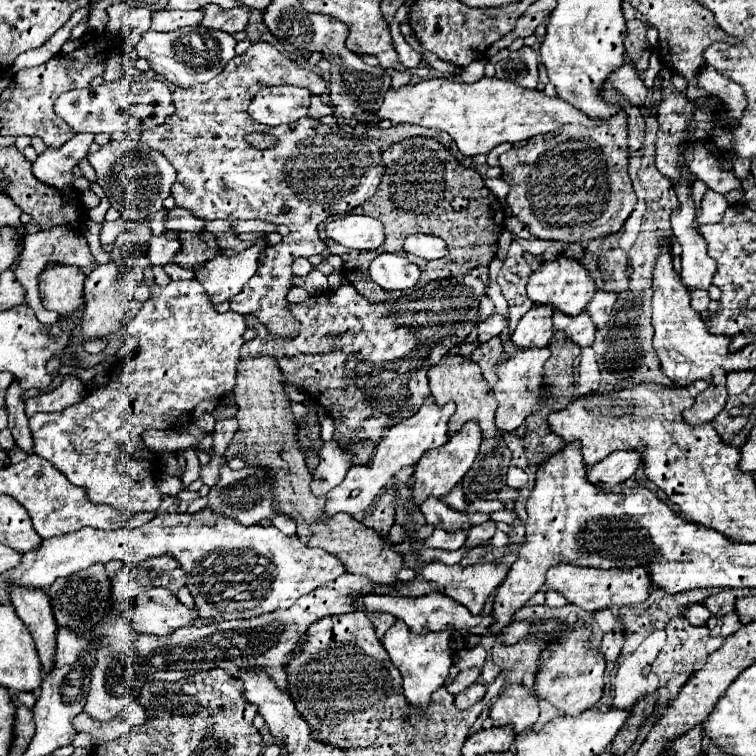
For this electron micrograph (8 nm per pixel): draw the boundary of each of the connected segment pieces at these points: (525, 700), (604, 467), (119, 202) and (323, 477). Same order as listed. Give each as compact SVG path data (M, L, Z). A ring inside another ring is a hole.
M522 684L506 686L490 706L494 726L512 726L518 734L532 728L538 720L538 696Z
M622 450L622 452L614 452L608 458L604 458L602 462L588 466L588 482L592 484L600 484L602 488L612 488L616 484L626 482L636 468L640 466L640 452L632 452L632 450Z
M130 138L120 142L108 142L98 152L92 152L88 160L96 170L98 184L102 186L110 204L118 208L122 216L136 220L144 220L146 216L162 210L164 200L170 196L170 188L176 180L176 172L172 164L162 156L162 152L148 150L140 146L140 142ZM112 176L116 176L116 180L112 180Z
M334 440L326 442L320 450L320 464L312 474L310 490L314 496L326 496L338 486L352 466L352 456L344 452Z

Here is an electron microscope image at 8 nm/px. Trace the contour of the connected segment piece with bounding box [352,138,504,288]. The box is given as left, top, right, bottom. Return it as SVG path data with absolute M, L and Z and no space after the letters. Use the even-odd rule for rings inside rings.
M408 138L404 142L392 144L382 152L382 162L386 166L386 174L378 192L364 204L354 208L352 212L366 212L368 216L380 216L380 222L386 228L386 242L382 246L384 252L392 252L404 258L414 258L412 262L420 268L422 276L416 288L422 288L430 280L460 276L476 266L488 266L496 256L498 236L502 234L504 206L498 198L484 186L480 174L472 168L464 168L454 154L444 148L438 140L432 138ZM456 194L462 194L470 200L470 206L462 212L456 212L450 202ZM410 234L434 234L434 236L454 236L446 238L448 256L434 262L424 262L402 250L402 242Z

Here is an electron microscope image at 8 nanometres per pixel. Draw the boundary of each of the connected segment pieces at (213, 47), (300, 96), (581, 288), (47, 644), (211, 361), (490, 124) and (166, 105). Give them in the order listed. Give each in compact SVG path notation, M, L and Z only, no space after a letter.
M186 26L176 32L152 32L152 30L146 32L138 42L136 52L140 58L146 58L152 70L162 74L170 84L188 88L218 76L224 70L224 66L236 56L234 48L236 48L236 40L232 34L212 28Z
M298 86L260 88L248 108L248 114L266 126L290 124L308 114L310 96L310 90Z
M560 254L556 260L540 264L540 268L536 272L532 272L530 280L528 280L528 298L530 300L534 300L536 304L550 304L568 316L578 316L586 308L586 304L590 302L594 292L596 292L596 284L592 280L590 272L584 268L584 264L580 264L574 258L566 258L564 254Z
M12 588L12 600L20 620L30 630L40 662L46 672L54 666L54 648L56 648L56 620L52 616L50 600L44 590L36 588Z
M192 278L192 280L178 280L178 282L170 282L166 288L160 288L160 286L154 286L152 288L152 294L150 298L144 302L142 310L134 316L132 324L130 324L130 334L138 338L140 346L138 346L138 354L134 354L130 360L126 360L120 368L118 374L114 374L108 382L108 386L104 388L98 388L98 390L92 390L82 402L62 410L62 412L52 412L52 414L36 414L30 418L30 432L32 432L32 438L34 438L34 454L42 456L44 460L52 462L74 486L80 486L86 490L88 494L88 500L94 502L94 504L108 504L116 510L122 510L126 514L138 514L138 512L158 512L160 504L162 504L162 492L158 490L156 482L158 482L158 470L154 468L154 460L146 460L146 458L134 458L132 456L132 450L146 450L144 442L142 442L142 434L146 430L170 430L170 428L176 428L176 426L184 426L190 418L190 414L194 412L194 408L204 402L204 400L220 400L222 396L226 396L228 392L234 390L234 384L236 384L236 364L238 364L238 358L240 358L240 346L244 344L244 332L246 332L248 324L244 320L242 314L236 314L236 312L226 312L226 314L220 314L214 310L214 306L210 304L202 284Z
M486 76L474 84L452 82L448 78L432 78L418 84L406 84L400 90L390 88L376 116L388 118L394 126L418 124L444 130L452 136L464 156L488 154L502 142L524 142L532 136L554 132L562 124L589 126L592 122L590 117L558 96L550 98L540 90L528 90L518 84Z
M124 76L118 82L104 82L96 88L88 86L84 90L66 92L54 104L56 114L76 132L92 132L92 134L114 134L114 132L134 132L148 130L166 122L172 112L176 112L172 102L172 90L166 82L156 78L140 76Z

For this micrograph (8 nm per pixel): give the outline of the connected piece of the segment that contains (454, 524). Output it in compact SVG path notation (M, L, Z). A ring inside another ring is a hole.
M430 496L428 500L424 500L420 504L420 512L424 514L426 522L430 522L436 528L444 528L448 532L456 532L456 530L460 530L466 524L472 526L474 522L482 524L482 522L488 520L488 514L464 514L464 512L456 512L456 510L452 510L450 506L446 506L436 496Z

